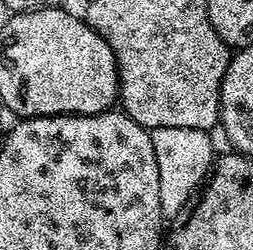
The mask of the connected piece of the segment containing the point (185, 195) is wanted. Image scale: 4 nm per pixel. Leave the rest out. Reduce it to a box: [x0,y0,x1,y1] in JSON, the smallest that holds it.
[151,127,215,219]

